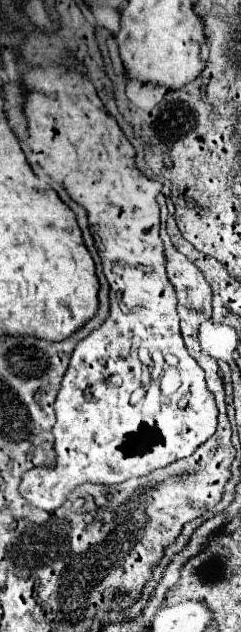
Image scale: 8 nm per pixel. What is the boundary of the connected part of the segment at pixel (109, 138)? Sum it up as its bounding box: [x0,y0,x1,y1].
[17,53,217,509]

